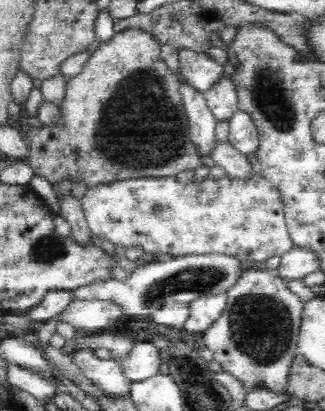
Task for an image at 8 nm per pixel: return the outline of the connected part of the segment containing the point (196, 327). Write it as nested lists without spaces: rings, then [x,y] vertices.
[[[227,293],[197,298],[189,304],[189,315],[183,329],[190,334],[204,332],[222,314],[227,304]]]

